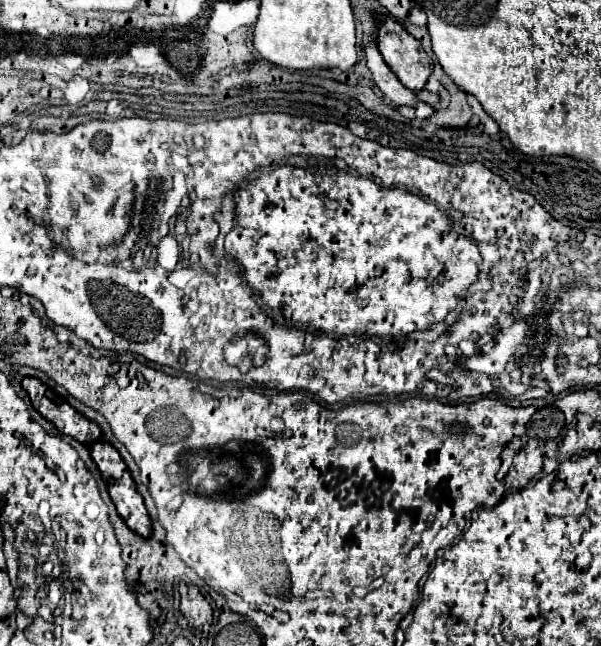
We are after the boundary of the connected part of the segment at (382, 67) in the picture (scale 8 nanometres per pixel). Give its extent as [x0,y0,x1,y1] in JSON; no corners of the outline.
[365,39,419,107]

